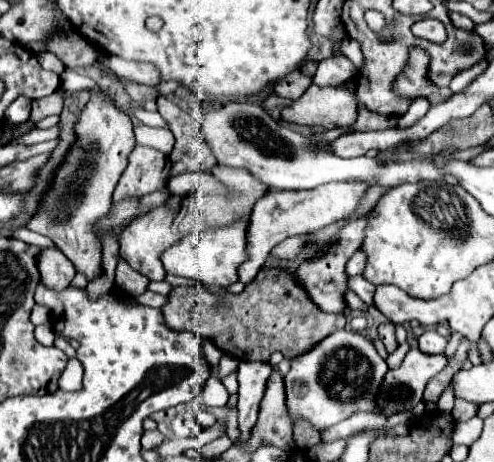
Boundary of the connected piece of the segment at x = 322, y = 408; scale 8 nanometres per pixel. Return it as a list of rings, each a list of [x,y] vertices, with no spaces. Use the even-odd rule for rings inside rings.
[[[351,329],[331,333],[309,351],[291,359],[291,369],[283,377],[285,405],[291,423],[305,419],[319,433],[323,433],[331,425],[345,421],[357,411],[375,413],[375,397],[381,389],[387,369],[389,367],[377,353],[371,337]]]

